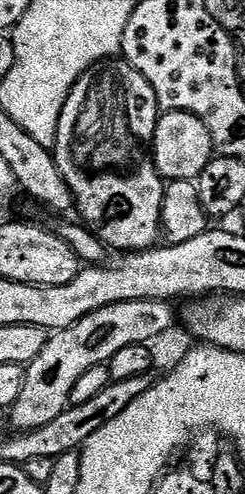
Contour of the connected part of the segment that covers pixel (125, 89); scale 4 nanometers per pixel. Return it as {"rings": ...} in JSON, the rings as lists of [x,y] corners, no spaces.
{"rings":[[[107,59],[97,65],[93,65],[74,84],[68,99],[64,103],[64,111],[60,115],[60,123],[58,124],[58,134],[52,146],[54,162],[64,183],[68,187],[68,191],[74,196],[76,213],[82,216],[79,217],[81,224],[85,225],[106,246],[107,250],[141,251],[151,248],[159,240],[160,226],[162,224],[162,190],[164,188],[164,181],[163,178],[159,177],[158,170],[154,168],[153,164],[148,163],[148,150],[151,148],[154,140],[154,132],[158,126],[159,116],[160,110],[158,108],[158,100],[156,99],[156,91],[152,91],[148,79],[144,79],[144,75],[140,75],[140,71],[133,69],[125,59]]]}

